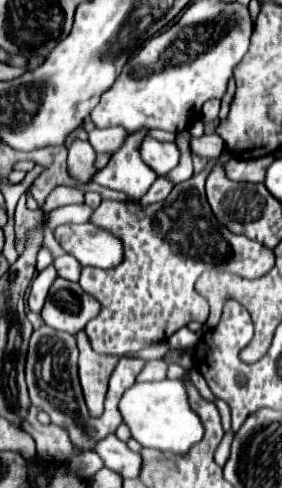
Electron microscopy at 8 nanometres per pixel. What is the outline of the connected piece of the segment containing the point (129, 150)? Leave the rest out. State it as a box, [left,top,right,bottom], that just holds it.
[95,132,157,202]

